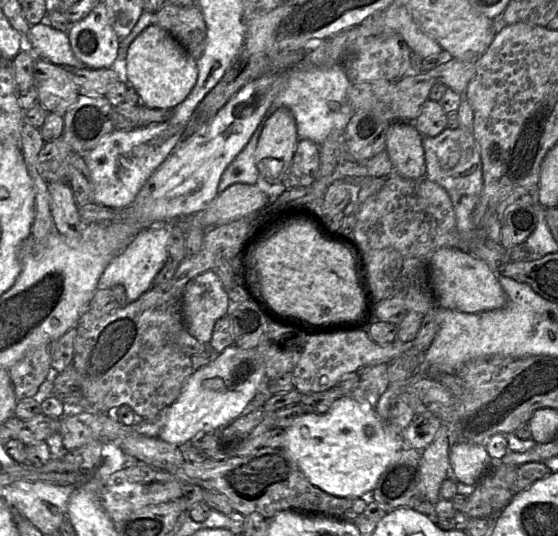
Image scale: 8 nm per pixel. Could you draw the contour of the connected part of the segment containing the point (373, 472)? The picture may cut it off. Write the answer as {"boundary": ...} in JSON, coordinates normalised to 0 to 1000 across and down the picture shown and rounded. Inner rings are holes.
{"boundary":[[[613,739],[581,771],[550,771],[514,799],[513,841],[556,901],[573,914],[613,929],[656,929],[688,882],[710,864],[724,840],[720,813],[708,806],[658,752]]]}

